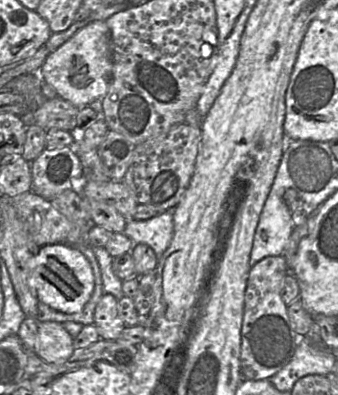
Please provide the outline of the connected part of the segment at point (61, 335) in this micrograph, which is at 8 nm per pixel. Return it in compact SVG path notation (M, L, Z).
M39 322L34 352L47 363L65 361L74 353L73 338L62 323Z

